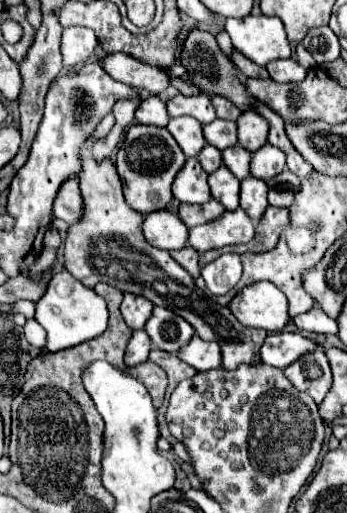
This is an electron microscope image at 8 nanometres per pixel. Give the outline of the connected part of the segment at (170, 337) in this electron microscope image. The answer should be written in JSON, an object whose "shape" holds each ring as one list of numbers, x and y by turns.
{"shape":[[161,306,153,308,153,316,145,324,145,330,151,342,167,352,177,352,193,336,193,326,189,326,189,322,185,322,179,314,173,314,173,310,165,310]]}

